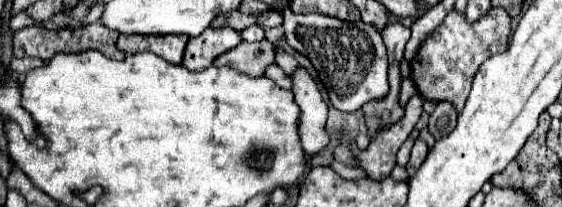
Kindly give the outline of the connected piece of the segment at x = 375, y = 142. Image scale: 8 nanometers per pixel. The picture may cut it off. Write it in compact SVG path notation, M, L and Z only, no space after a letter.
M411 97L405 105L405 115L397 123L379 129L379 133L375 133L371 145L366 150L359 150L356 142L351 141L351 150L361 161L361 167L367 171L371 179L375 181L385 179L393 171L393 167L397 165L395 155L399 147L409 137L409 133L413 131L423 113L423 101L425 101L423 97Z

